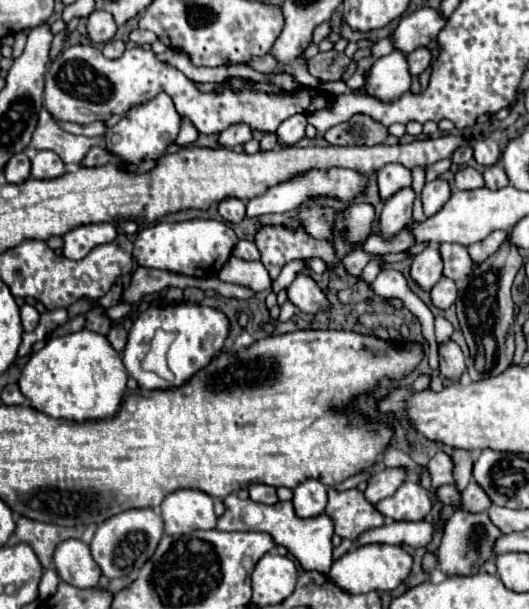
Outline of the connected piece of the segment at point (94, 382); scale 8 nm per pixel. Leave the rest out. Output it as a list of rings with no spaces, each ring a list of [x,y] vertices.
[[[82,329],[64,337],[50,339],[36,355],[28,359],[20,375],[20,391],[28,399],[30,407],[70,421],[90,421],[112,417],[126,391],[128,373],[122,357],[108,343],[104,335]]]

